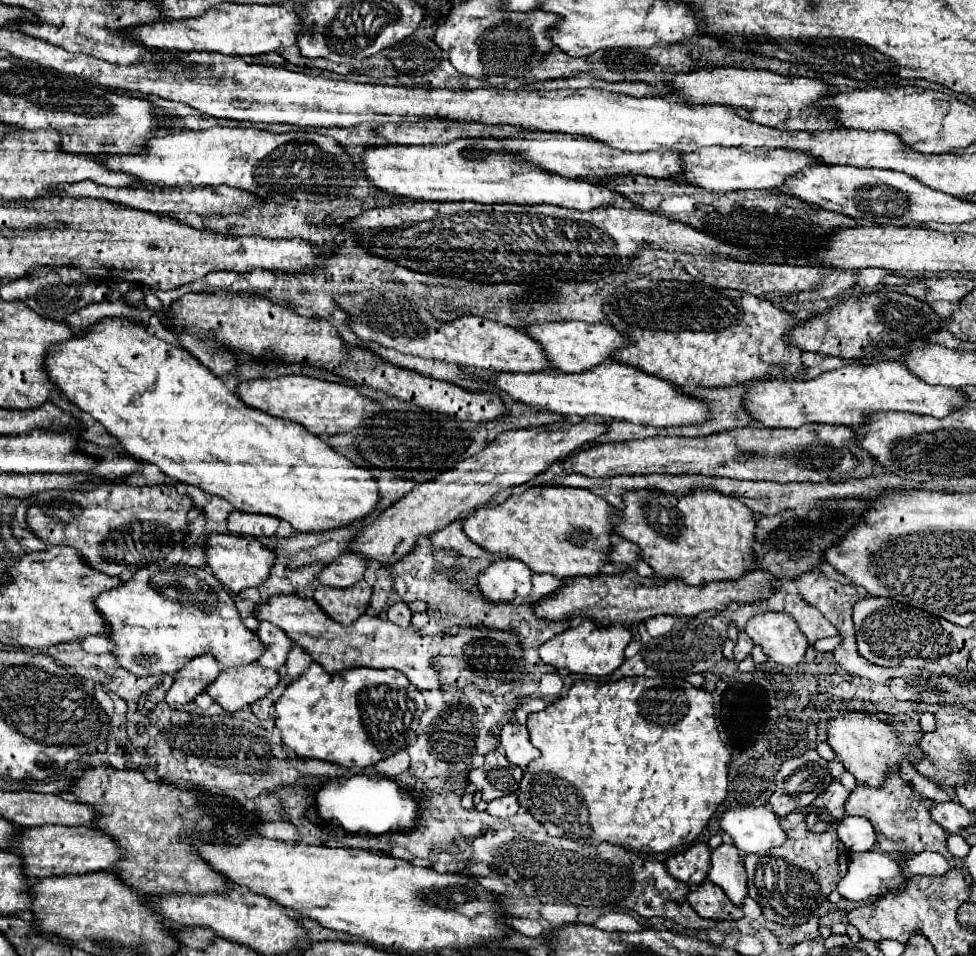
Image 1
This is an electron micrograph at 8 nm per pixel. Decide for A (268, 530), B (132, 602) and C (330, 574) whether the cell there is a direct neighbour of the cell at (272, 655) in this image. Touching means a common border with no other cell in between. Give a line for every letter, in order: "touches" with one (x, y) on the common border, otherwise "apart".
A: apart
B: touches (260, 644)
C: apart

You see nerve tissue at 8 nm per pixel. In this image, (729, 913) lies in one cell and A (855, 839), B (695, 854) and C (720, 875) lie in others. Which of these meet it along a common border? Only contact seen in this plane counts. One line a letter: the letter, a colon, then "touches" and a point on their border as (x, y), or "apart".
A: apart
B: touches (700, 883)
C: touches (724, 892)

